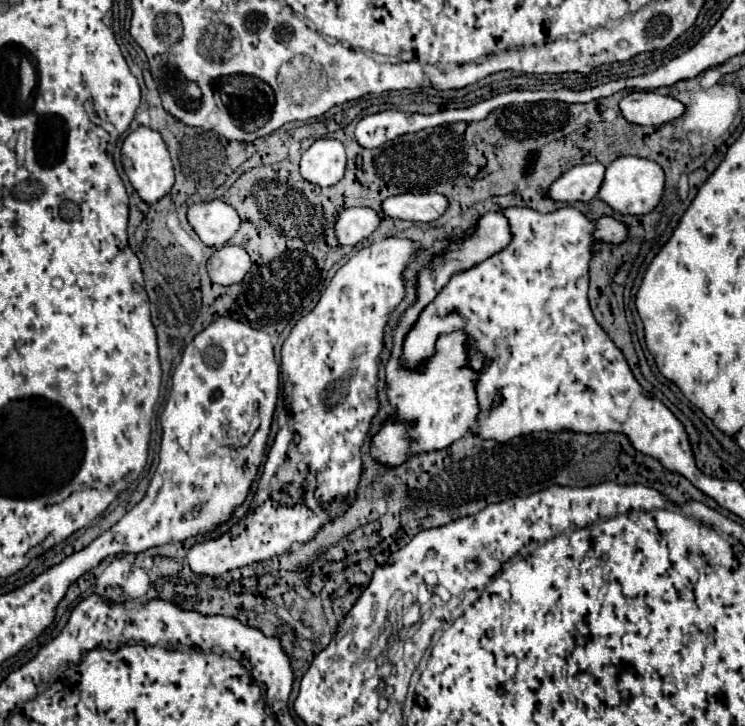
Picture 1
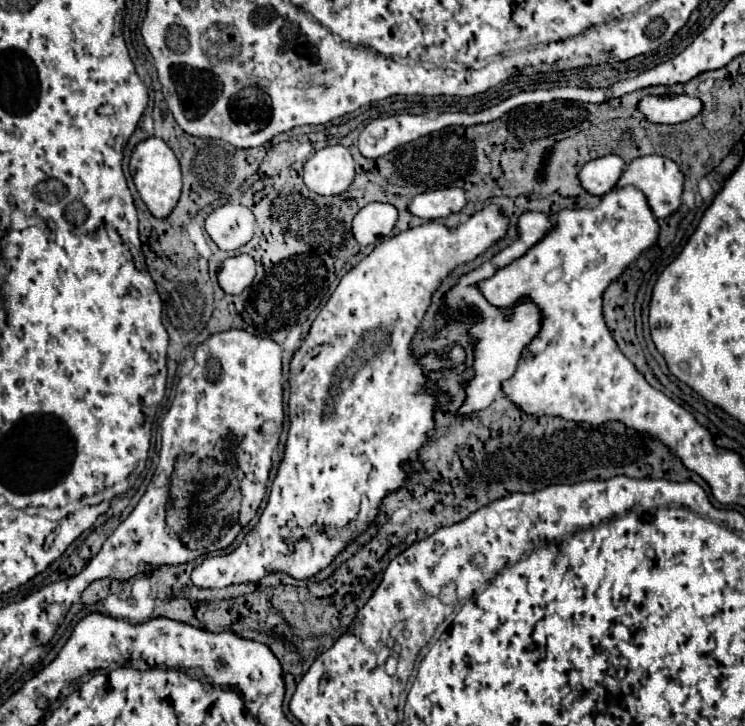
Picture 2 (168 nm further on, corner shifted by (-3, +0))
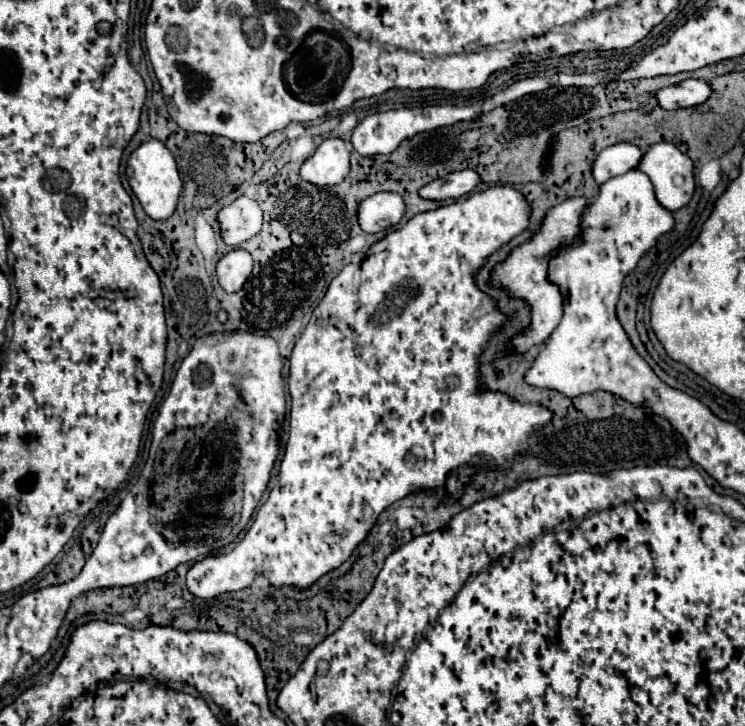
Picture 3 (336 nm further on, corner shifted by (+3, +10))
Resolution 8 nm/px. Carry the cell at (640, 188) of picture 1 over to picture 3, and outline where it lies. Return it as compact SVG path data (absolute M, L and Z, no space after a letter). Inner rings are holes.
M653 144L643 154L637 170L649 176L659 204L667 210L679 210L691 200L695 190L693 162L673 144Z

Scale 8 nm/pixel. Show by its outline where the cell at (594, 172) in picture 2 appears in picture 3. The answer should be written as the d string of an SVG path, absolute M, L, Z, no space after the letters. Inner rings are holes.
M627 142L607 146L595 156L595 160L591 164L591 174L597 184L603 184L613 176L633 170L639 164L641 156L643 156L643 152L637 146L627 144Z

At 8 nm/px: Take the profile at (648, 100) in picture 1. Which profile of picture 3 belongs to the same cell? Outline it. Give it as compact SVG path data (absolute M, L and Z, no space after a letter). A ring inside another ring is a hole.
M683 80L681 84L661 88L655 98L663 110L677 110L703 104L711 94L711 86L705 80Z

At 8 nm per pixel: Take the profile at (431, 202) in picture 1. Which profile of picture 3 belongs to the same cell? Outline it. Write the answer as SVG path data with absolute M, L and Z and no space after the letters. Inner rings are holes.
M461 170L461 172L451 172L445 178L437 178L425 186L421 186L419 196L425 200L457 200L465 194L469 194L477 184L481 182L479 174L473 170Z

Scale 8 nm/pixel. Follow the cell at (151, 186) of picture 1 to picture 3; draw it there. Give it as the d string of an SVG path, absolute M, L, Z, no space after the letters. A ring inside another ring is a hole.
M151 138L131 152L131 156L127 160L127 168L131 172L129 174L129 186L135 192L135 196L139 198L143 210L153 220L169 218L177 206L177 198L181 192L181 178L179 178L177 164L175 164L171 150L161 140Z

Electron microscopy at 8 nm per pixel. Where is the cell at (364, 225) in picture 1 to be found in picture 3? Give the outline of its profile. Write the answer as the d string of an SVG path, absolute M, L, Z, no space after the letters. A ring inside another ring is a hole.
M377 192L359 206L359 226L367 234L383 232L403 218L403 198L395 192Z

